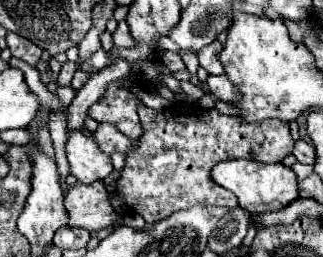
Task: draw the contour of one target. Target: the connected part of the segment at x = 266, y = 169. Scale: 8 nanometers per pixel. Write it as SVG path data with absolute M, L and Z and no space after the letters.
M226 160L218 162L212 168L212 180L222 188L234 192L238 198L238 206L248 210L250 214L276 212L298 198L298 186L296 186L298 178L292 172L292 168L284 164L266 164L256 160Z

